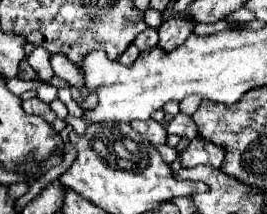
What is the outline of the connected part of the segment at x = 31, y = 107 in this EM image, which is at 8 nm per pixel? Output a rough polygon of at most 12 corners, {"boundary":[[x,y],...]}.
{"boundary":[[40,98],[22,102],[28,114],[42,116],[52,128],[64,128],[64,120]]}

